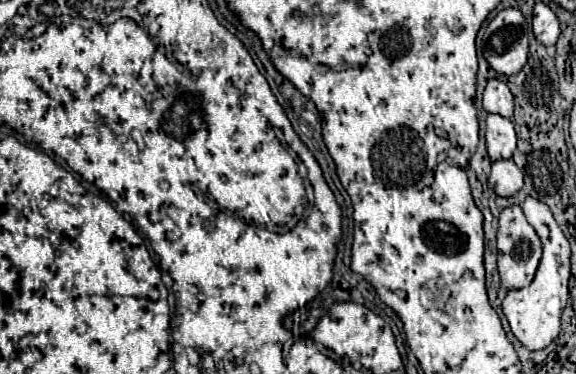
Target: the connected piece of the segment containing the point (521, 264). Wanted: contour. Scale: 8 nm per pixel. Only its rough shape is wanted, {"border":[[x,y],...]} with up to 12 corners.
{"border":[[521,207],[503,209],[497,231],[501,287],[533,281],[541,241]]}

